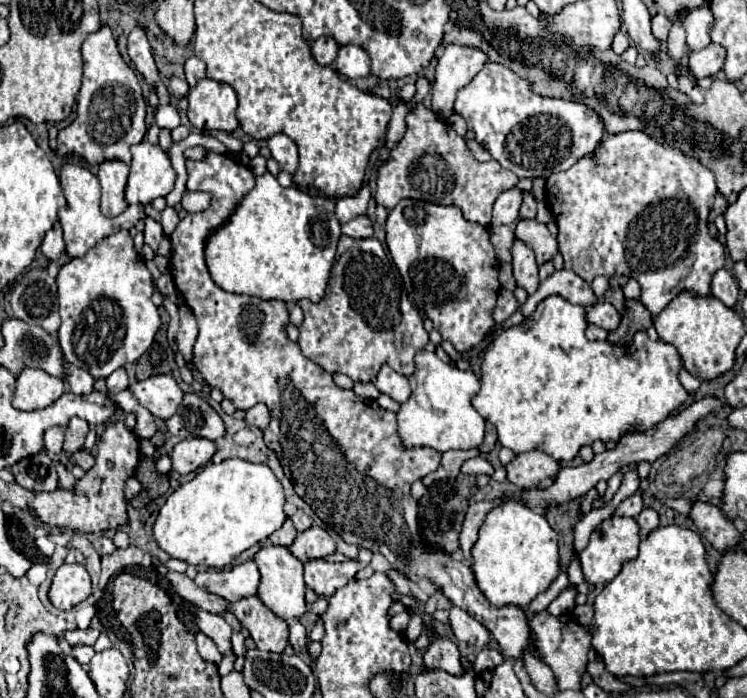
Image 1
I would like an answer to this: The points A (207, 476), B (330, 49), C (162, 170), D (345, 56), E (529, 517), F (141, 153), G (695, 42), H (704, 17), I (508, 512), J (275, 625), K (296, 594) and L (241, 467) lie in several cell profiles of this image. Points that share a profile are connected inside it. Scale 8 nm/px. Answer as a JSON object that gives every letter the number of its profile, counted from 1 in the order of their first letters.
{"A":1,"B":2,"C":3,"D":4,"E":5,"F":3,"G":6,"H":6,"I":5,"J":7,"K":8,"L":1}

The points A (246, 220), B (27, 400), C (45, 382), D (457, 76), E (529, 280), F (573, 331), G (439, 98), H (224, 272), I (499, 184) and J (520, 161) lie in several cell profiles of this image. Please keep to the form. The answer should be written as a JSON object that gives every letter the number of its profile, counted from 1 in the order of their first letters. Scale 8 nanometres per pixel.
{"A":1,"B":2,"C":2,"D":3,"E":4,"F":5,"G":3,"H":1,"I":6,"J":7}

